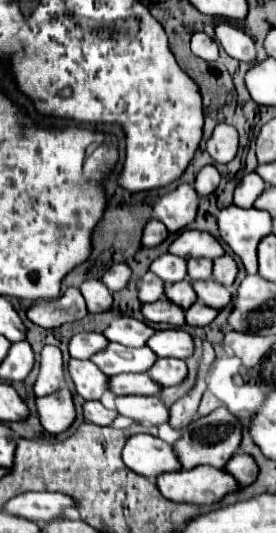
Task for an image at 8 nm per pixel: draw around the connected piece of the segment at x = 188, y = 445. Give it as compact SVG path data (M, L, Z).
M217 408L215 412L203 418L197 418L187 428L183 428L181 438L173 444L173 450L175 450L175 456L179 458L179 464L185 470L201 464L223 468L227 460L233 456L233 452L239 452L239 442L241 442L241 424L227 408Z

